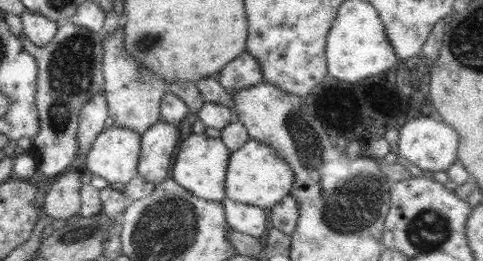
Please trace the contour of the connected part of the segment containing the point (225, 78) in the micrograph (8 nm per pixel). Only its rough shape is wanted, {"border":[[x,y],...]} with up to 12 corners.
{"border":[[245,51],[219,71],[232,96],[264,81],[260,62]]}

